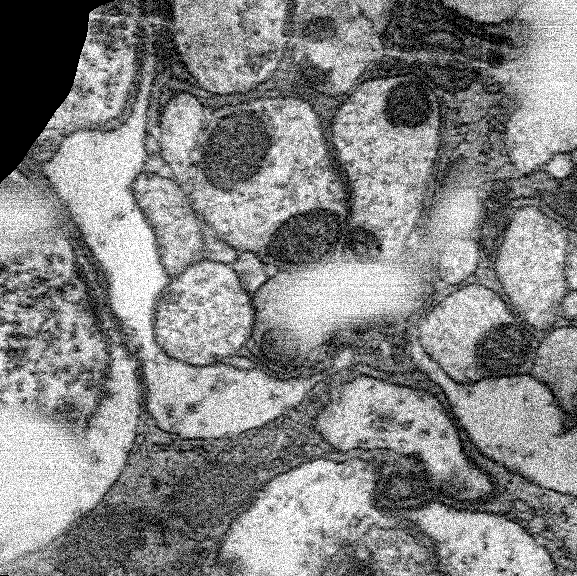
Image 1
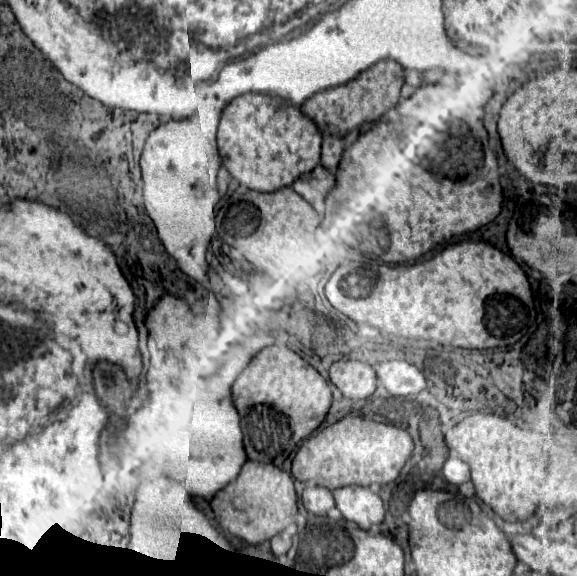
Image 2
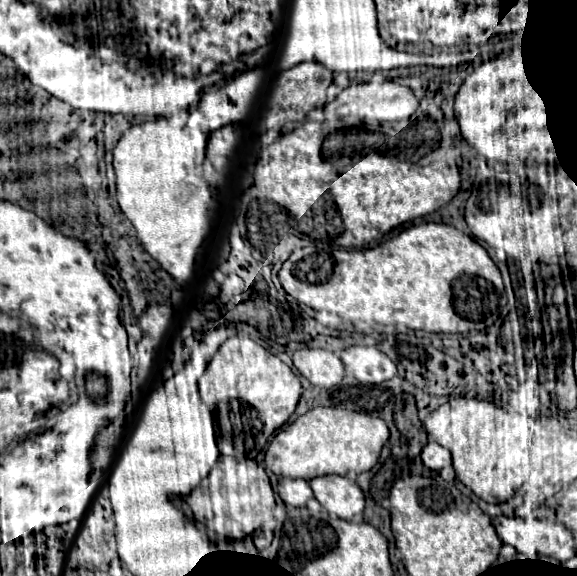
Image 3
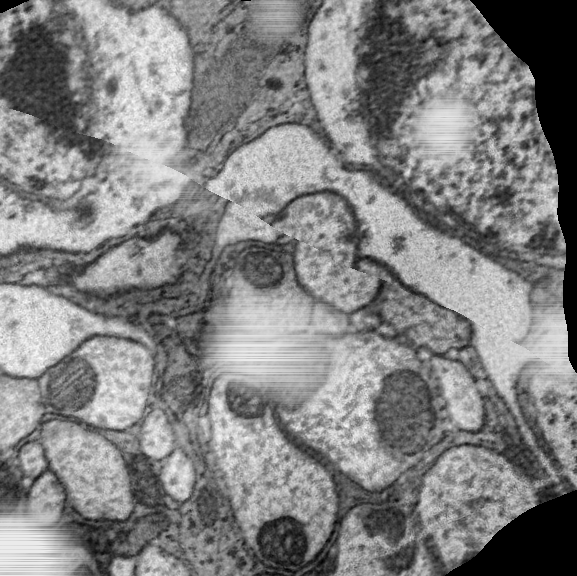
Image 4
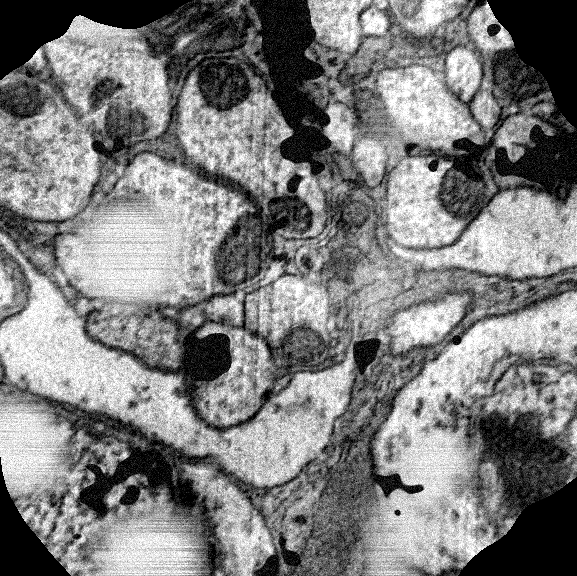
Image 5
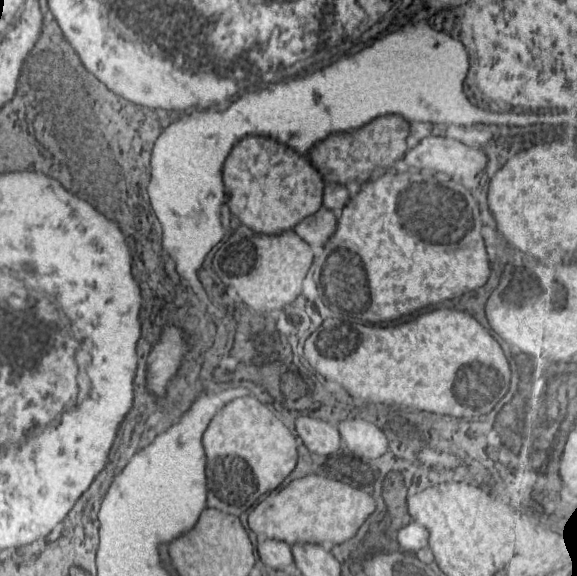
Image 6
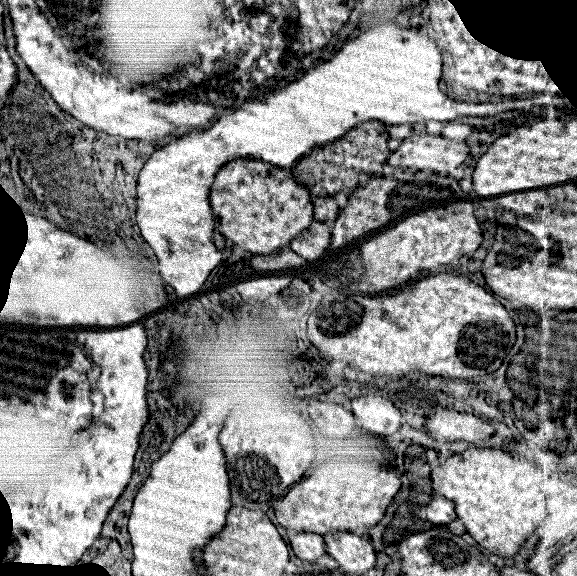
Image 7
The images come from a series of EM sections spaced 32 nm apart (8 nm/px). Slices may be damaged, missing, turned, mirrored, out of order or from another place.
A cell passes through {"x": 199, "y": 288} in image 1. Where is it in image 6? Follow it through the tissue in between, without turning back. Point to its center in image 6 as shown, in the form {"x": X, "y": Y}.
{"x": 270, "y": 188}

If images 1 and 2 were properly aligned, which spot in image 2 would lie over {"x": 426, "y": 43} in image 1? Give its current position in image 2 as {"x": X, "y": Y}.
{"x": 568, "y": 327}

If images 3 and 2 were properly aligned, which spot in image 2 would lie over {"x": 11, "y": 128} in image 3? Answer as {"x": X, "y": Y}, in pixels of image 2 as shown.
{"x": 45, "y": 124}

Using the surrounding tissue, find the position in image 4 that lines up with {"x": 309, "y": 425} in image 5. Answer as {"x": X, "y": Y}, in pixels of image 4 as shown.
{"x": 244, "y": 175}

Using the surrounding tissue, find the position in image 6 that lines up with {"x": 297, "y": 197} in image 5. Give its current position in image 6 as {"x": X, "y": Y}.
{"x": 347, "y": 359}

